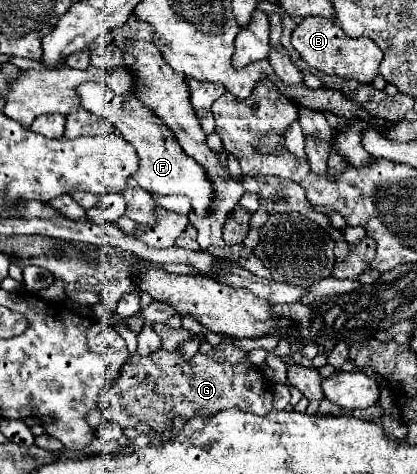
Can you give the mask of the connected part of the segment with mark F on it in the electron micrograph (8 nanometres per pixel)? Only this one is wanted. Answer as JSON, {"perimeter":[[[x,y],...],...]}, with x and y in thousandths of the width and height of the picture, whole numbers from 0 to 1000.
{"perimeter":[[[197,175],[187,184],[187,205],[206,234],[259,251],[288,276],[288,285],[321,306],[336,331],[336,352],[321,365],[321,378],[341,399],[384,411],[446,411],[456,416],[460,441],[475,454],[499,454],[499,437],[508,428],[508,386],[499,382],[494,361],[436,319],[417,281],[408,281],[408,272],[398,272],[398,264],[388,264],[388,255],[379,255],[379,247],[369,247],[369,238],[360,238],[360,230],[331,213],[331,205],[278,200],[254,179],[235,175]]]}

